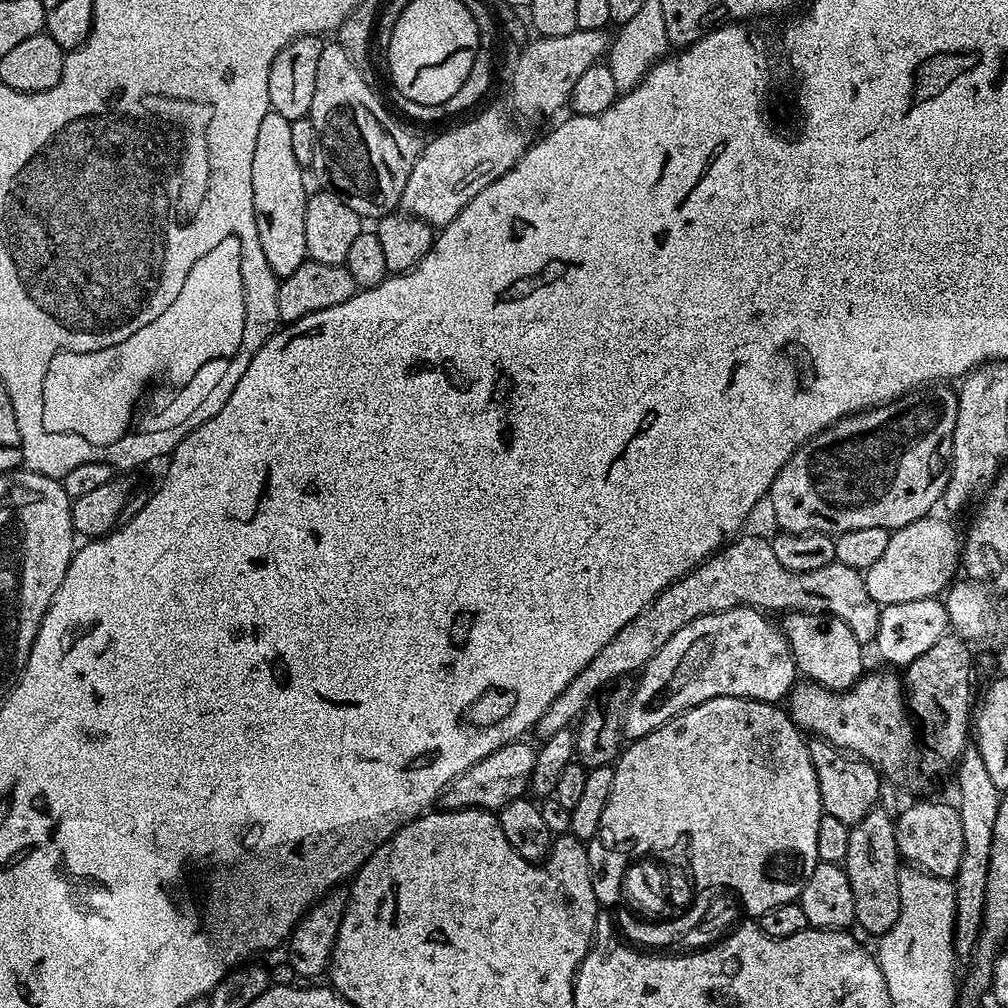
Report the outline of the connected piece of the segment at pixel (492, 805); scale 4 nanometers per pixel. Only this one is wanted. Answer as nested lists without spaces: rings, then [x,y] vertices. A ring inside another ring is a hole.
[[[521,738],[494,750],[494,754],[486,754],[482,762],[470,766],[454,778],[445,788],[442,804],[445,809],[453,808],[486,808],[499,810],[510,802],[521,799],[529,791],[532,775],[536,769],[536,748]]]

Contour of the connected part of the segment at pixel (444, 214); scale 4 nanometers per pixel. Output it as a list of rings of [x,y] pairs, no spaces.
[[[496,108],[477,111],[473,120],[436,136],[423,145],[410,178],[406,178],[406,190],[400,199],[403,211],[433,226],[448,224],[490,182],[502,178],[506,170],[522,158],[526,139]]]

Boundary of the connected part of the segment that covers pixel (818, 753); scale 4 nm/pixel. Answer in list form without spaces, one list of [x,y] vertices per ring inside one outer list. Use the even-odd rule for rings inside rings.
[[[819,738],[808,740],[808,753],[818,778],[823,815],[838,818],[838,822],[846,822],[849,826],[862,822],[862,818],[866,818],[879,801],[876,799],[880,796],[882,776],[876,765],[845,752],[843,748],[834,747],[829,740]]]

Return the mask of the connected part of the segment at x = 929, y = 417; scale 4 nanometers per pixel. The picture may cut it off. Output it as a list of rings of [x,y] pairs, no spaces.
[[[925,386],[915,392],[892,401],[890,404],[879,404],[876,408],[867,408],[864,412],[856,412],[853,416],[844,416],[839,422],[832,425],[824,432],[811,437],[793,454],[782,466],[782,470],[776,475],[772,483],[770,501],[772,500],[772,516],[776,519],[776,528],[786,532],[826,532],[839,534],[846,530],[863,530],[866,526],[882,526],[889,530],[895,530],[914,522],[916,519],[927,517],[935,504],[939,505],[944,499],[944,491],[948,485],[948,471],[952,469],[952,435],[954,426],[958,422],[958,398],[953,389],[948,386]]]

